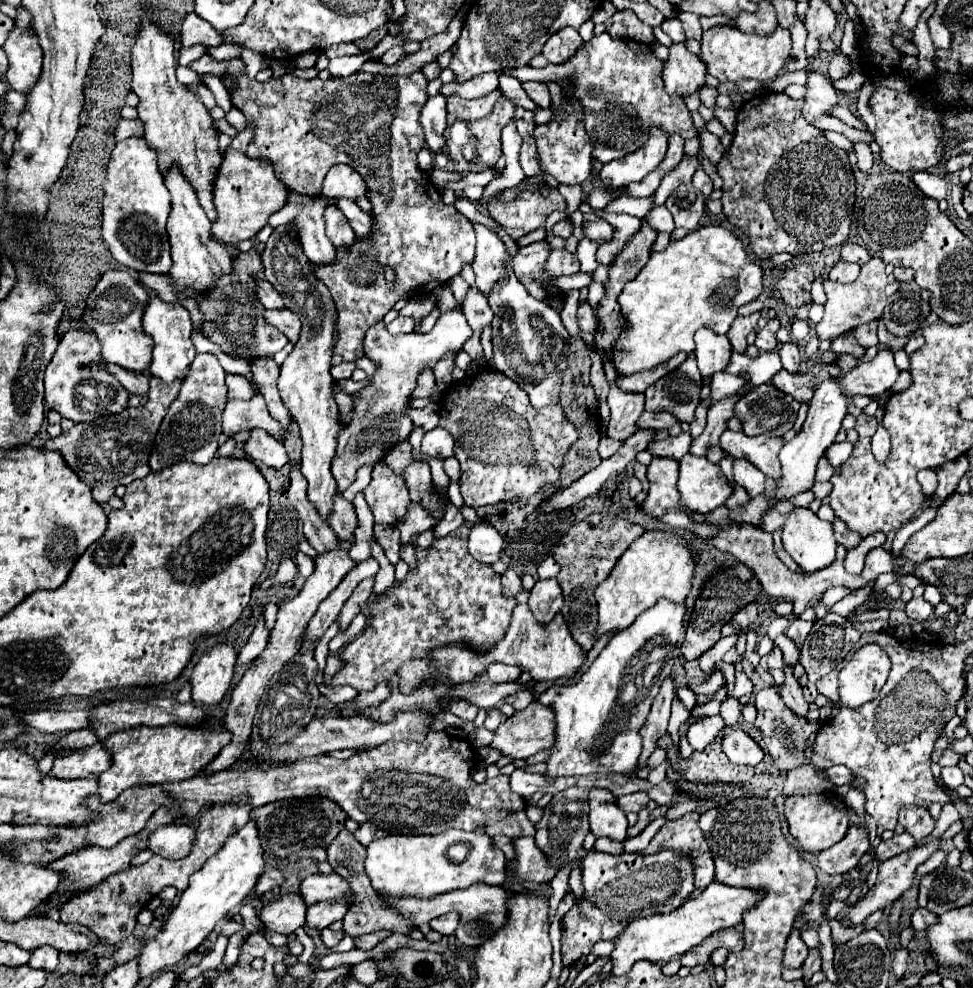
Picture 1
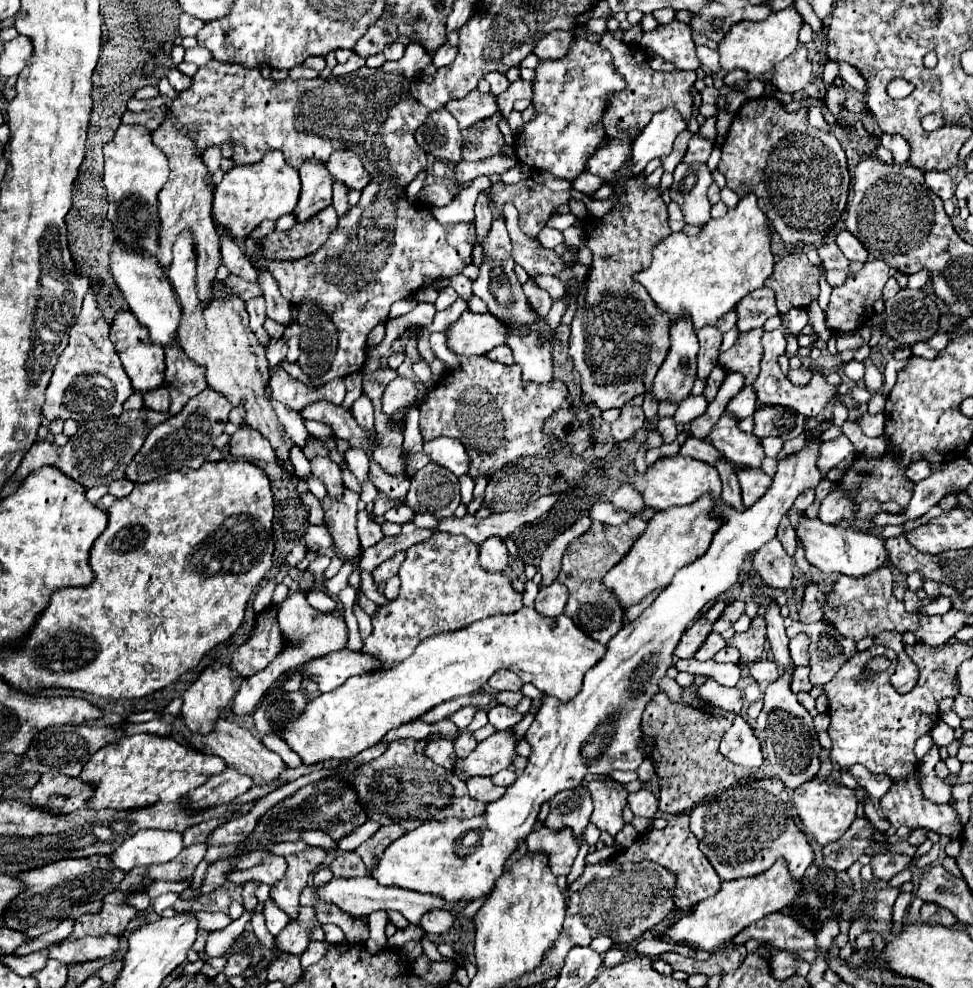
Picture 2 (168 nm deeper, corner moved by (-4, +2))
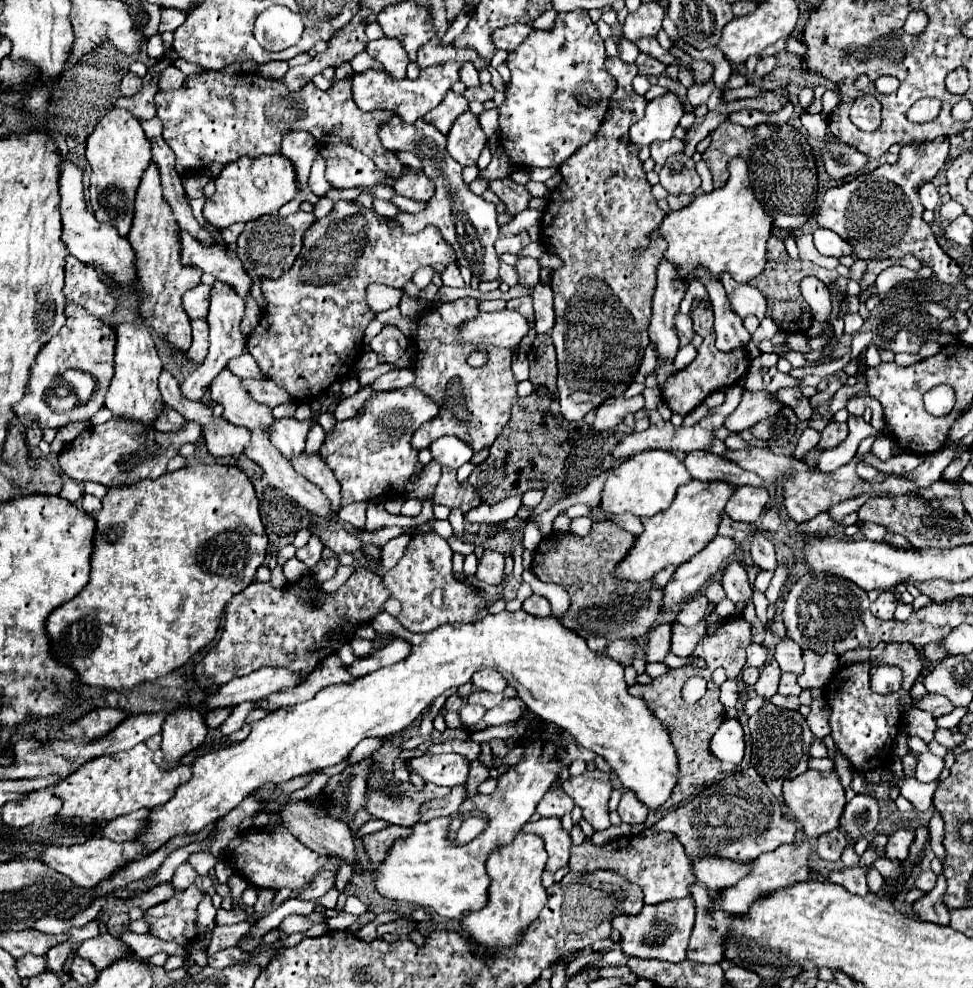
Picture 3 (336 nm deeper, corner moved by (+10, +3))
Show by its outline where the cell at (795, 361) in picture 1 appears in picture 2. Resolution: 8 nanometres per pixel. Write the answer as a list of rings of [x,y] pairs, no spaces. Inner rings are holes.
[[[800,366],[798,370],[790,370],[790,372],[788,372],[788,380],[790,380],[792,384],[796,384],[796,386],[808,384],[810,378],[812,378],[812,370],[806,368],[806,366]]]

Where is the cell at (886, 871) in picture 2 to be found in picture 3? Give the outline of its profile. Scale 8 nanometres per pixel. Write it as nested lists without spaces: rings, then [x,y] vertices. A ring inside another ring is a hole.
[[[844,867],[830,873],[830,881],[842,885],[852,895],[864,897],[868,893],[866,885],[866,867]]]

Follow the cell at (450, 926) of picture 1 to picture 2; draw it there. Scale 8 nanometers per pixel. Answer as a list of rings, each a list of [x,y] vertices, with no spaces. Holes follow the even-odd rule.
[[[430,910],[428,914],[422,916],[420,926],[424,928],[424,932],[440,936],[440,934],[448,932],[454,926],[454,916],[446,910]]]

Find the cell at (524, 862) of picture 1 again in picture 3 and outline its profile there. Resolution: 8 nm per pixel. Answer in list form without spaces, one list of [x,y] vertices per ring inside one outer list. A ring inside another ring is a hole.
[[[558,817],[538,819],[536,823],[526,823],[522,829],[526,833],[536,833],[544,839],[546,851],[548,851],[548,861],[546,861],[548,871],[554,873],[554,871],[558,871],[560,867],[564,867],[568,863],[572,841],[570,841],[570,833],[564,831]]]

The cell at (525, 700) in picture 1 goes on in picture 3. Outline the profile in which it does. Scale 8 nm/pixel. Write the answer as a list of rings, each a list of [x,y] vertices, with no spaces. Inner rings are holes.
[[[472,691],[468,697],[468,703],[482,705],[486,709],[496,707],[502,701],[502,695],[492,695],[487,691]]]

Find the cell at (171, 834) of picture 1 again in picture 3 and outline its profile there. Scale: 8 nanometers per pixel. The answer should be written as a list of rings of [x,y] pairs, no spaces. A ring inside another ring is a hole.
[[[90,839],[86,843],[78,843],[78,845],[70,845],[70,847],[50,847],[50,851],[46,851],[46,855],[42,855],[38,861],[48,865],[50,869],[70,877],[72,883],[76,883],[78,887],[90,889],[90,887],[98,885],[98,881],[104,881],[110,873],[114,873],[114,869],[118,869],[118,865],[124,865],[126,861],[134,861],[140,857],[142,857],[142,843],[138,843],[138,841],[114,843],[110,839]]]

